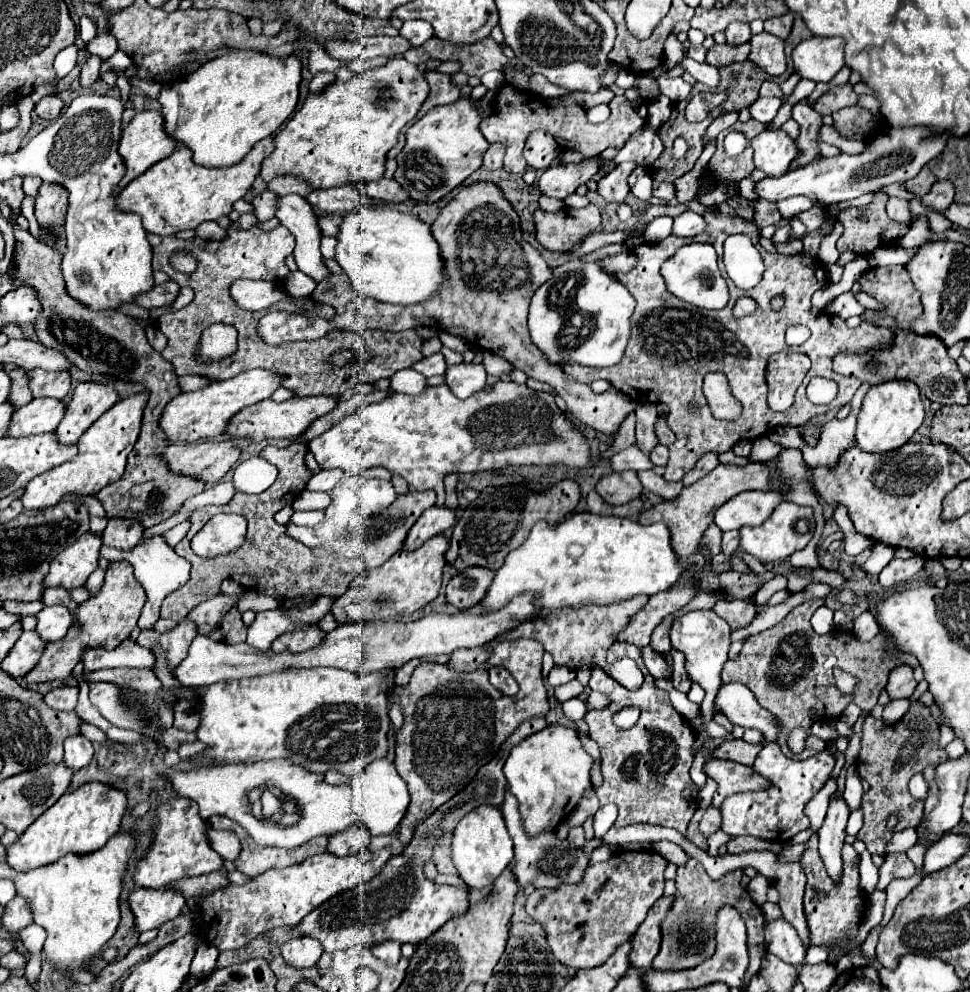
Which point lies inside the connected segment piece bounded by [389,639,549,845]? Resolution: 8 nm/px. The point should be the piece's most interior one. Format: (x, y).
(453, 722)

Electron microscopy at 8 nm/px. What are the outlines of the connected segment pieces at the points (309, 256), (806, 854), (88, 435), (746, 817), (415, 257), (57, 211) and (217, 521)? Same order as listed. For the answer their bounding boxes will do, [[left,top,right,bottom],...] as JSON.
[[275,195,329,281],[801,845,865,957],[21,391,149,511],[719,741,835,843],[335,205,445,305],[35,183,67,253],[191,515,247,558]]

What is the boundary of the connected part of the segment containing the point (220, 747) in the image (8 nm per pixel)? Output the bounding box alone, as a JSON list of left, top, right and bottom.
[197,667,389,777]

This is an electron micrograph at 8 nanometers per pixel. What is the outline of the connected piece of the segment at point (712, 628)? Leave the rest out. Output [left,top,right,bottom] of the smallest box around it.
[669,611,731,719]

